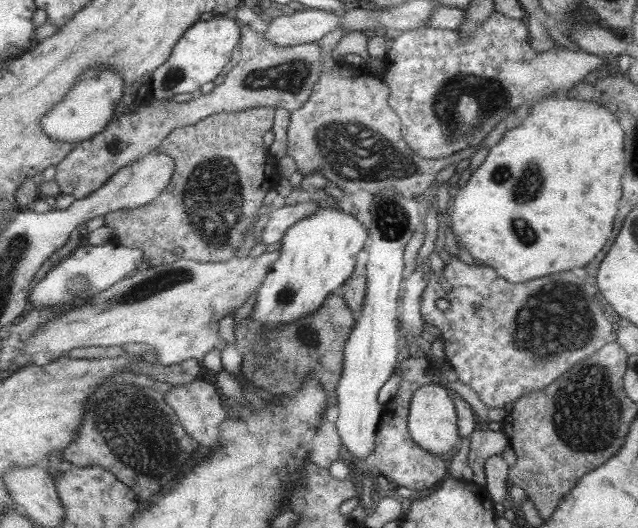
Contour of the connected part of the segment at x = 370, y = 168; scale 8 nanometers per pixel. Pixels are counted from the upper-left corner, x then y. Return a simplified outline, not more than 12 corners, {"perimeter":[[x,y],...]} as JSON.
{"perimeter":[[317,40],[322,73],[290,113],[289,149],[348,194],[420,197],[440,170],[495,146],[422,158],[402,138],[389,88]]}

